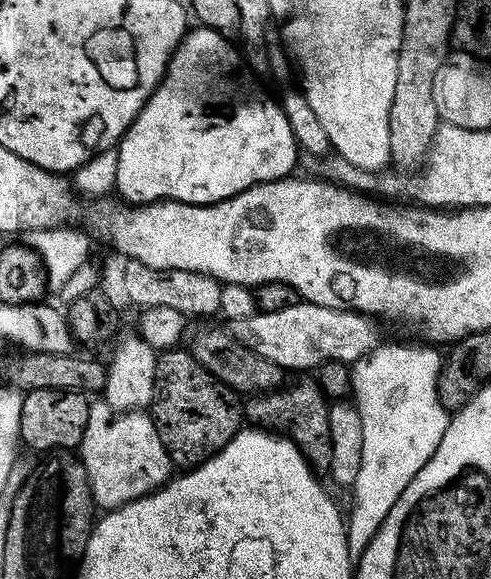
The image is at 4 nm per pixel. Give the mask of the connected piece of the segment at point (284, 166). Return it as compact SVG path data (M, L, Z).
M202 25L188 30L182 41L171 55L167 62L167 71L163 79L155 87L155 92L147 98L142 109L137 113L137 117L129 125L129 129L124 133L122 139L117 144L117 175L114 190L124 195L122 198L131 205L142 205L144 203L158 203L160 199L172 199L178 203L192 203L193 205L205 205L206 203L220 203L223 199L231 199L237 193L249 189L258 183L268 183L274 179L285 179L292 174L295 167L295 158L301 155L301 148L295 141L295 134L285 117L282 106L271 99L263 96L263 91L259 87L250 87L247 79L243 76L244 68L241 66L241 55L230 47L228 40L219 35L213 29Z

